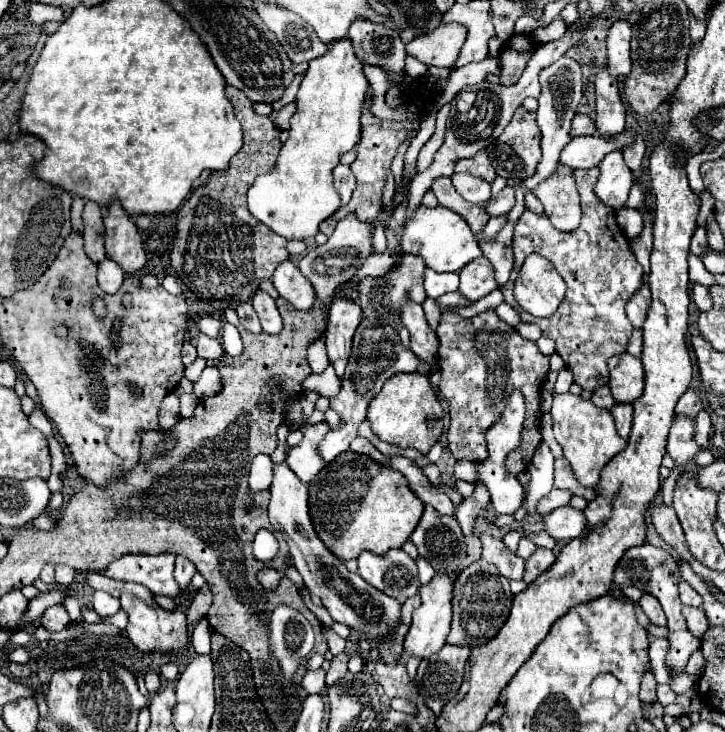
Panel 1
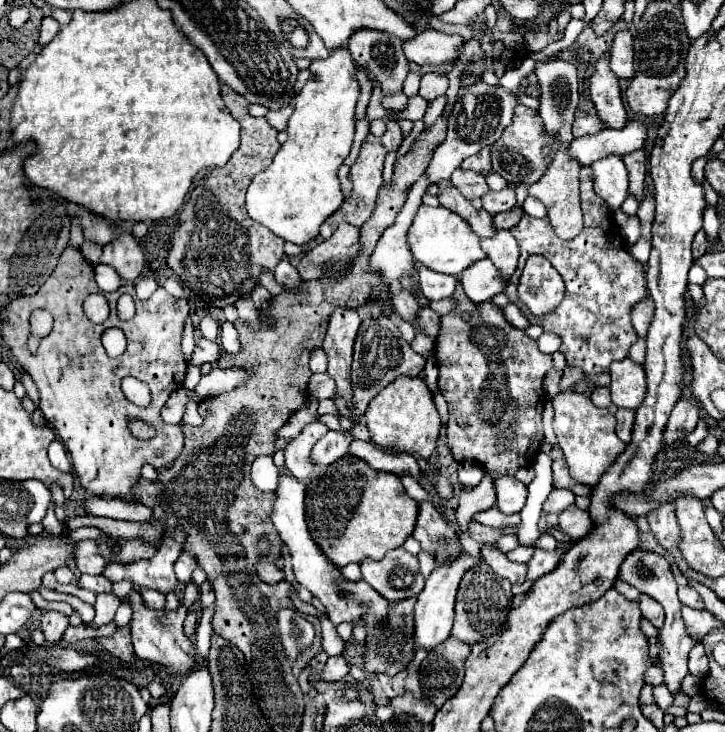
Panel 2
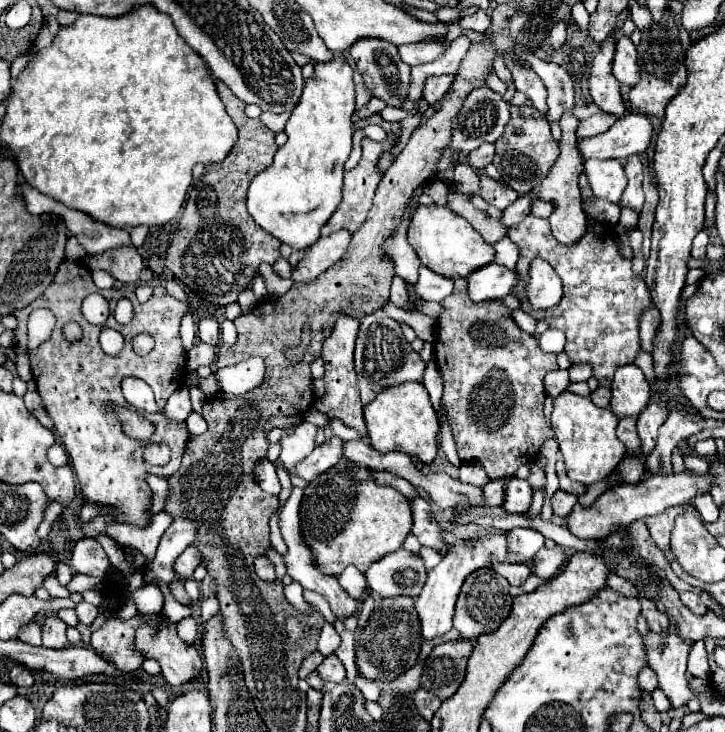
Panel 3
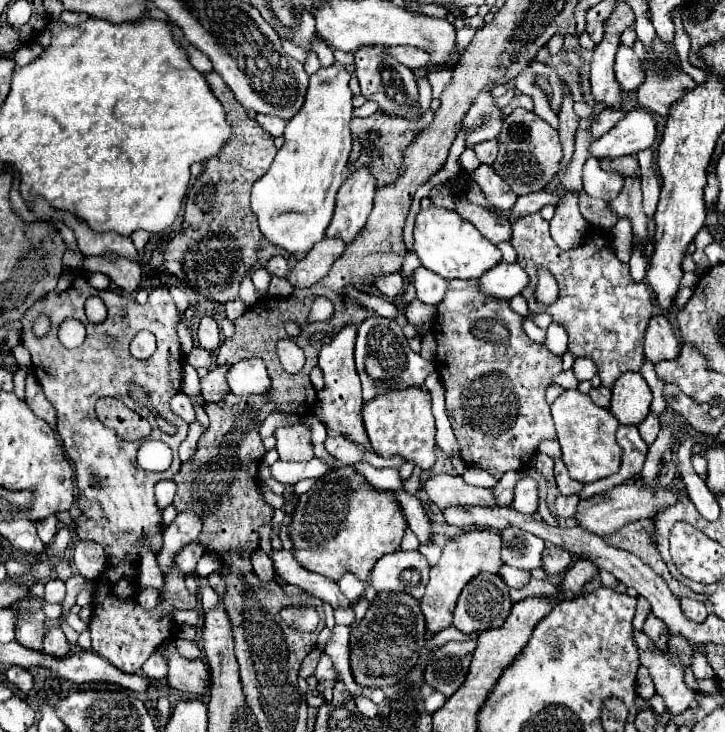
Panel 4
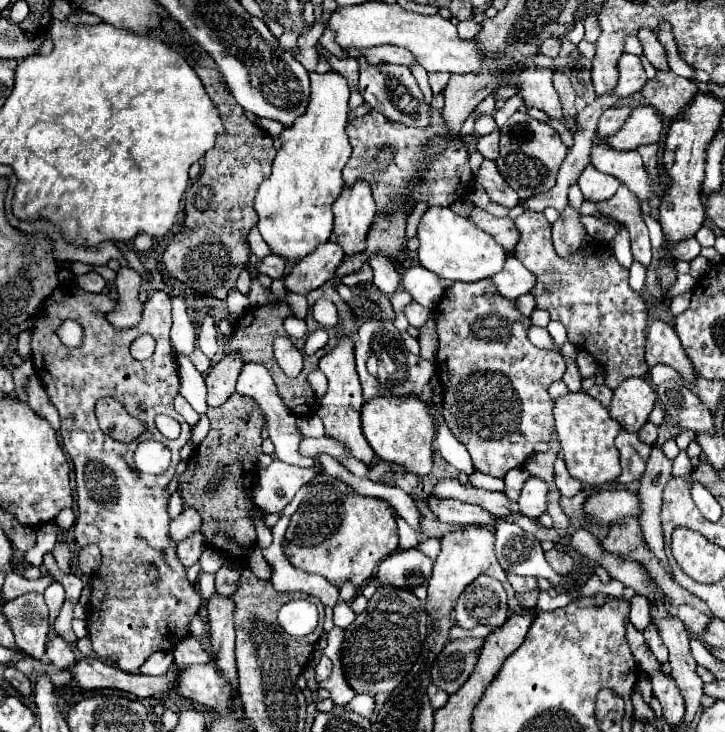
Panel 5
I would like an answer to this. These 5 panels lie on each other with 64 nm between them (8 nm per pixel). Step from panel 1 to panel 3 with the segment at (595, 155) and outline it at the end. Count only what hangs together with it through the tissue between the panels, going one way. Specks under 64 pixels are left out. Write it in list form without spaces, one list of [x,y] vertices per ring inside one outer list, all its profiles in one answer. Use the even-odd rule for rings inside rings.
[[[630,112],[616,120],[616,124],[604,134],[584,138],[578,142],[578,150],[584,160],[626,160],[632,154],[642,154],[652,140],[652,122],[638,112]]]

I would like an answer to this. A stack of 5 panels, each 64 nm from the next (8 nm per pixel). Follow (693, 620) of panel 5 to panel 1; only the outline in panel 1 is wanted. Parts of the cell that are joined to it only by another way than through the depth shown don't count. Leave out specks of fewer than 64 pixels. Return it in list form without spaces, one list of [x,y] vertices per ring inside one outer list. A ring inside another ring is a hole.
[[[680,582],[680,600],[682,600],[682,604],[686,604],[686,606],[700,606],[702,604],[702,596],[688,584],[688,582]]]

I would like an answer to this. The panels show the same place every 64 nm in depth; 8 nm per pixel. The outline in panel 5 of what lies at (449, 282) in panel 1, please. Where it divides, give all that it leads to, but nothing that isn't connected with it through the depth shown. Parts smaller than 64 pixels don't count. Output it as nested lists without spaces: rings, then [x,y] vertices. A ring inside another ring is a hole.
[[[422,266],[408,268],[402,276],[402,286],[412,296],[414,302],[430,310],[434,310],[434,306],[442,300],[444,294],[444,290],[438,284],[438,276]]]

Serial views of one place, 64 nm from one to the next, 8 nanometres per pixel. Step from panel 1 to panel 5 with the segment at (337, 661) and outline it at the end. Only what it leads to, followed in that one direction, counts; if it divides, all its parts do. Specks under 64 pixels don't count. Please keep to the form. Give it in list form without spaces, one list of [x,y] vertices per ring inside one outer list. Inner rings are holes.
[[[322,656],[322,660],[316,666],[316,682],[326,680],[330,676],[330,672],[332,672],[332,660],[328,656]]]

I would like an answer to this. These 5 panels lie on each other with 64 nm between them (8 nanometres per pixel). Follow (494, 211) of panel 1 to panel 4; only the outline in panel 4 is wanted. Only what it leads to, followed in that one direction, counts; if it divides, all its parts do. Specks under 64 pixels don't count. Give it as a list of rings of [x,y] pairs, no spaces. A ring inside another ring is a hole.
[[[482,164],[478,170],[472,172],[472,180],[482,188],[486,200],[490,204],[494,204],[500,210],[510,210],[510,206],[514,206],[516,202],[516,194],[510,190],[510,186],[494,172],[492,166]]]

